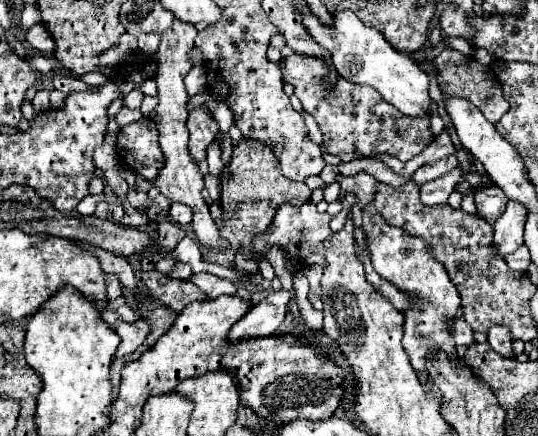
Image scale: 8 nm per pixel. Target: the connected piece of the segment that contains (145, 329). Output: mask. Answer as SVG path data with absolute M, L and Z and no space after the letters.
M102 307L102 317L110 323L110 325L114 325L116 327L116 331L118 331L118 335L120 335L120 339L122 339L122 343L120 343L120 347L118 347L118 351L116 351L116 357L124 357L124 355L130 355L130 353L134 353L142 343L144 343L144 339L148 337L148 333L150 333L150 325L146 323L146 321L136 321L136 323L126 323L126 321L122 321L114 311L108 311L108 307Z

